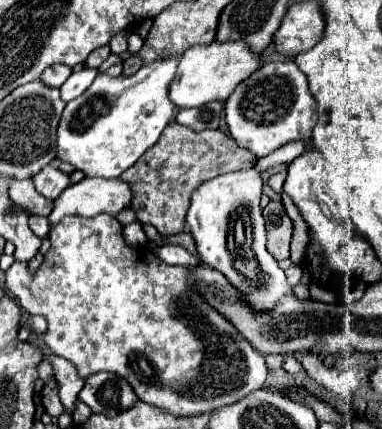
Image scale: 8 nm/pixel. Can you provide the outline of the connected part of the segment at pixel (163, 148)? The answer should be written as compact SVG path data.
M171 122L163 130L159 144L147 150L147 156L143 156L143 160L139 160L135 168L123 172L121 178L131 184L133 190L131 210L137 214L137 220L155 226L161 236L173 236L185 230L187 226L185 216L191 204L191 194L203 182L219 174L253 168L255 162L257 162L255 154L239 148L235 140L223 134L221 130L195 132L187 126Z

